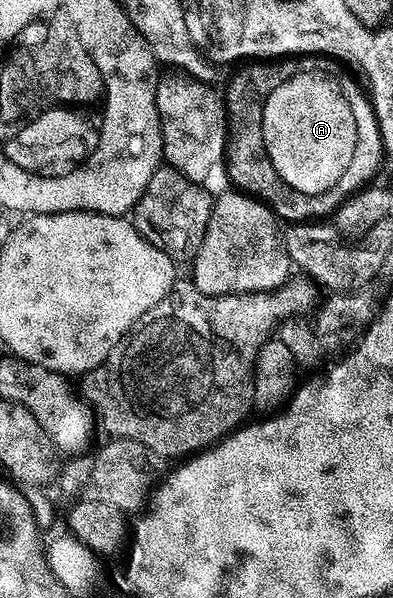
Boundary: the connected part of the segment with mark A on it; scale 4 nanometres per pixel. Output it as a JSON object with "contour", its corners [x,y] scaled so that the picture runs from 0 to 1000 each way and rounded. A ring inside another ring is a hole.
{"contour":[[[781,120],[738,130],[738,137],[718,137],[687,164],[677,164],[677,177],[667,191],[667,224],[672,242],[682,253],[697,284],[748,318],[768,318],[774,328],[819,324],[870,298],[880,276],[901,258],[906,219],[901,217],[901,189],[891,186],[891,171],[870,164],[863,139],[847,129],[819,120]]]}

